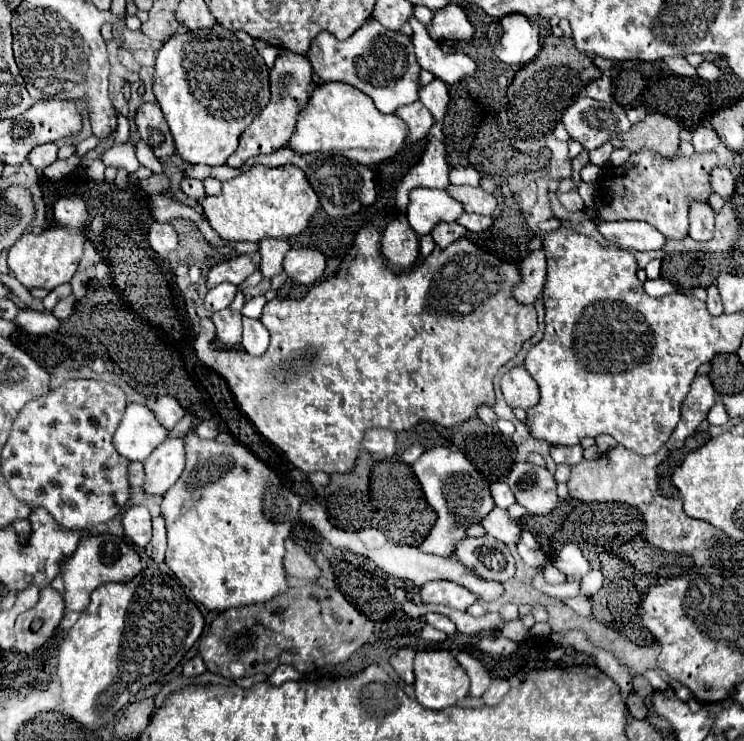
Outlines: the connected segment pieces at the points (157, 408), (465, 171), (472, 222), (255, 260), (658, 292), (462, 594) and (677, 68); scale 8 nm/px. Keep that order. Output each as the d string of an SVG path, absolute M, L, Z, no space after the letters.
M160 396L160 398L156 400L156 404L152 406L152 412L154 412L156 420L158 420L164 428L172 428L172 426L184 416L182 406L180 406L178 400L172 398L172 396Z
M466 166L466 168L454 168L450 170L450 180L452 184L468 184L468 186L480 186L480 178L482 174L474 168L474 166Z
M466 212L456 222L462 224L470 232L482 232L482 230L488 230L492 226L492 218L476 216L476 214L466 214Z
M252 252L252 254L238 254L226 262L216 264L210 272L208 272L208 288L218 286L220 282L232 282L232 284L240 284L244 282L252 272L256 272L260 268L260 252Z
M658 278L658 280L646 280L646 282L644 282L644 290L646 290L650 296L660 298L660 296L664 296L664 294L672 294L676 288L674 288L668 280Z
M450 580L426 582L420 594L422 594L424 604L440 604L440 606L456 608L456 610L466 610L478 600L474 592L468 592L464 586Z
M682 56L680 58L668 58L666 64L670 71L678 76L686 78L694 78L694 76L697 76L695 67L690 66Z

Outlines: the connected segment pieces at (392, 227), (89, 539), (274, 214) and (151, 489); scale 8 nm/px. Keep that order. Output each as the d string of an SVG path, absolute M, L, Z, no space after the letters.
M404 214L396 216L386 226L382 236L382 254L388 266L394 268L396 272L402 272L414 266L414 262L418 260L418 246L420 246L420 238L410 228Z
M98 534L98 536L84 536L78 544L78 550L72 558L62 564L64 576L64 602L66 610L82 612L90 602L90 594L104 582L128 582L142 572L140 556L134 548L126 546L122 538L112 534Z
M254 164L248 172L224 182L218 196L206 196L202 208L222 240L260 242L264 238L290 238L300 234L319 208L319 198L298 166L264 168Z
M168 438L160 444L144 462L144 484L146 494L164 494L184 470L184 440Z

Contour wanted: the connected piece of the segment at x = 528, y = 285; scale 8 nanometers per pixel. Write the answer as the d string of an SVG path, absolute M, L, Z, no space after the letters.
M544 250L530 252L530 256L520 264L520 282L512 290L512 296L520 304L532 304L540 294L546 278L546 258Z

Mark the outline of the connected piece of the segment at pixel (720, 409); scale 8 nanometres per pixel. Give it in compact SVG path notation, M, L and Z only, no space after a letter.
M717 401L716 406L710 410L708 420L710 420L710 424L718 424L718 426L722 426L722 424L728 422L728 414L724 412L724 406L722 406L720 401Z

